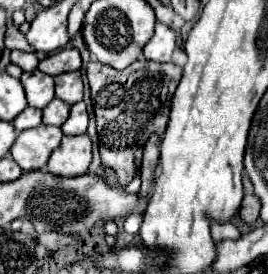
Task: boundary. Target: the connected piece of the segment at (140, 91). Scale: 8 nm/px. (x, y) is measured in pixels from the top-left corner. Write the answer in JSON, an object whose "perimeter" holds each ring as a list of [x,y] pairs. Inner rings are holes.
{"perimeter":[[[90,60],[86,74],[92,90],[92,106],[96,116],[98,152],[102,168],[114,170],[118,184],[126,186],[138,172],[134,152],[138,148],[144,148],[148,136],[162,136],[168,126],[170,104],[182,76],[182,68],[172,62],[160,64],[150,60],[138,60],[126,70],[116,70],[100,64],[98,60]]]}

